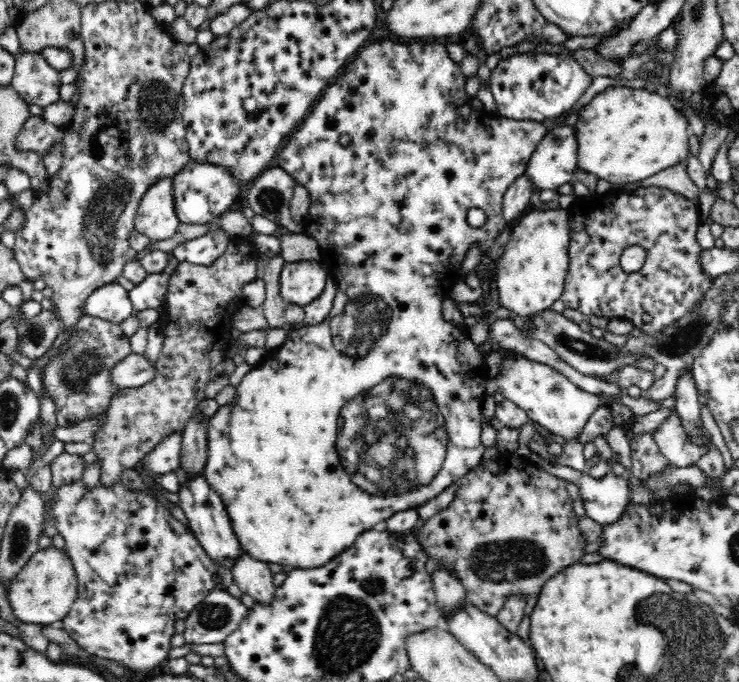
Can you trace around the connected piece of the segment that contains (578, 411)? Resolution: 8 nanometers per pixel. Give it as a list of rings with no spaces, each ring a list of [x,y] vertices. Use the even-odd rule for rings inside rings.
[[[502,348],[498,350],[502,357],[502,368],[498,376],[497,385],[504,398],[517,404],[527,413],[528,419],[537,429],[547,436],[562,438],[570,444],[580,438],[590,417],[594,414],[598,406],[611,407],[614,404],[623,404],[634,411],[634,415],[646,415],[656,412],[658,402],[644,401],[642,397],[632,398],[627,391],[622,391],[619,395],[608,395],[608,393],[590,393],[578,388],[572,381],[563,374],[556,372],[548,365],[534,363],[529,359],[504,359]]]

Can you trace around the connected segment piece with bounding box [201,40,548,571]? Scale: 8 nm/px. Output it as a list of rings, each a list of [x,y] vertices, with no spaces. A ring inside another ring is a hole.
[[[424,40],[420,41],[420,44],[410,44],[410,46],[394,44],[392,41],[372,44],[358,52],[354,60],[354,70],[348,64],[344,68],[344,74],[338,76],[336,82],[324,89],[322,96],[311,108],[307,117],[288,136],[279,151],[278,167],[290,173],[296,184],[307,188],[310,194],[308,221],[303,222],[302,226],[312,232],[316,239],[321,252],[320,262],[327,267],[329,277],[334,279],[336,294],[334,294],[332,308],[323,322],[316,325],[304,325],[300,330],[286,333],[286,341],[276,350],[266,351],[263,361],[238,381],[233,400],[219,406],[214,416],[208,421],[207,457],[201,476],[221,498],[243,554],[248,554],[248,557],[258,563],[275,564],[286,571],[321,568],[344,552],[346,548],[350,548],[361,532],[382,526],[397,512],[422,506],[442,492],[442,489],[452,481],[460,480],[472,471],[482,458],[485,446],[480,441],[483,429],[480,414],[482,401],[486,396],[483,387],[487,379],[484,368],[487,366],[488,357],[487,354],[483,354],[479,346],[472,342],[463,327],[450,324],[444,319],[442,304],[444,298],[449,297],[457,281],[464,279],[462,262],[465,257],[464,253],[471,244],[480,243],[484,254],[487,255],[488,248],[500,231],[510,227],[510,222],[502,214],[503,196],[516,177],[526,172],[530,157],[548,128],[543,123],[532,120],[510,120],[500,114],[489,113],[483,108],[474,109],[473,98],[464,91],[466,82],[467,80],[459,71],[459,65],[448,57],[441,40],[440,44],[430,41],[430,46],[426,46]],[[472,208],[480,208],[482,212],[485,212],[485,222],[478,228],[468,223],[468,212]]]

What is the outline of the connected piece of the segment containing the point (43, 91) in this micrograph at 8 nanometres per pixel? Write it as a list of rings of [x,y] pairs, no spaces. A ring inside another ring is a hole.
[[[18,52],[15,56],[15,72],[11,87],[28,105],[45,107],[62,100],[58,70],[50,68],[39,54]]]

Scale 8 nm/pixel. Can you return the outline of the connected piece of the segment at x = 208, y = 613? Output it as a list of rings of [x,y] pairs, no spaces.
[[[214,588],[185,618],[182,632],[186,643],[222,642],[248,616],[244,603],[226,590]]]

